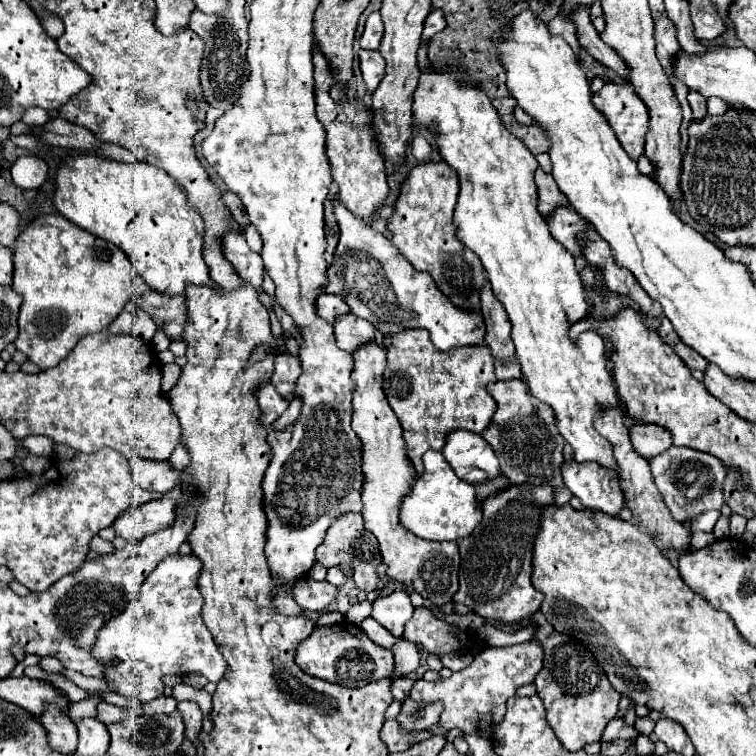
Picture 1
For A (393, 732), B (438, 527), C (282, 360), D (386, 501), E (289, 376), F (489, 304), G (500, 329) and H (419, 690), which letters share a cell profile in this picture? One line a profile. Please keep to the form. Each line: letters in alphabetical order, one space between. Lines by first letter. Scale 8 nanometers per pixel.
A
B
C E
D
F G
H

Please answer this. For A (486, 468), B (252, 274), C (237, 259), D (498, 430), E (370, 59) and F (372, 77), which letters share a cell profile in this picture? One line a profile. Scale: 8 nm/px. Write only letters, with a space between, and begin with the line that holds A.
A
B C
D
E F

